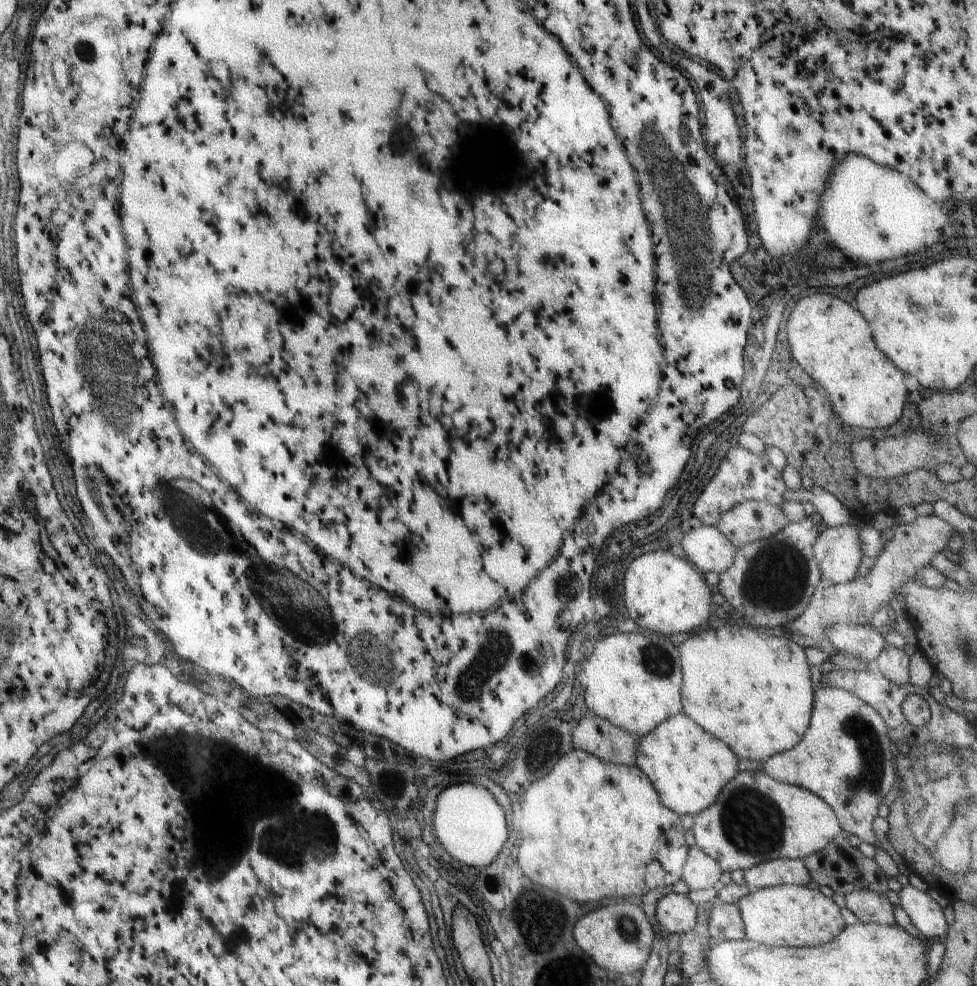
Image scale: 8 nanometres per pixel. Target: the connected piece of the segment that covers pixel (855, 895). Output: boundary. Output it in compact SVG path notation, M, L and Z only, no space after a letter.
M869 889L852 890L844 896L844 904L859 922L896 924L893 919L893 906L887 901L885 893L876 893Z

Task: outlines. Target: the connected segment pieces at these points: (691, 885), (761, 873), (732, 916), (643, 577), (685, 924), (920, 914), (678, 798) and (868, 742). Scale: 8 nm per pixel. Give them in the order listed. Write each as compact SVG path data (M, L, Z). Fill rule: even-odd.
M695 845L688 847L680 879L687 884L689 891L713 887L721 873L719 865L709 855L702 853Z
M769 859L743 871L744 883L751 890L773 885L801 885L810 882L802 859Z
M715 904L708 914L708 935L712 942L744 937L742 920L736 904Z
M665 550L647 552L631 560L623 572L623 606L629 612L629 618L635 620L639 631L657 634L685 634L697 628L709 614L711 593L701 572L682 555Z
M671 892L659 898L654 915L665 933L683 934L695 924L695 907L684 894Z
M907 885L899 889L897 896L898 905L909 916L911 924L919 930L918 934L925 938L939 938L947 930L943 909L927 891L919 891Z
M681 712L663 720L651 732L640 737L635 754L635 766L648 778L660 803L679 816L695 816L711 806L723 785L738 771L738 760L727 745Z
M817 687L813 691L813 712L802 737L791 748L766 758L760 770L773 780L800 786L817 795L834 812L840 830L854 834L861 842L880 848L877 836L871 831L871 822L877 816L877 806L881 798L889 792L895 780L895 761L889 749L884 720L862 700L850 692L835 687Z

